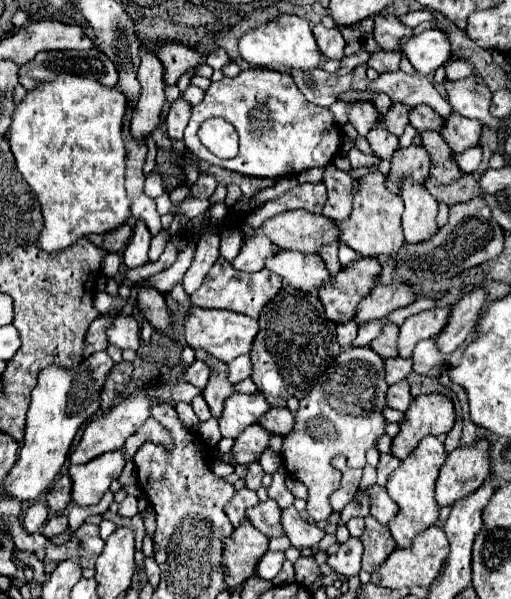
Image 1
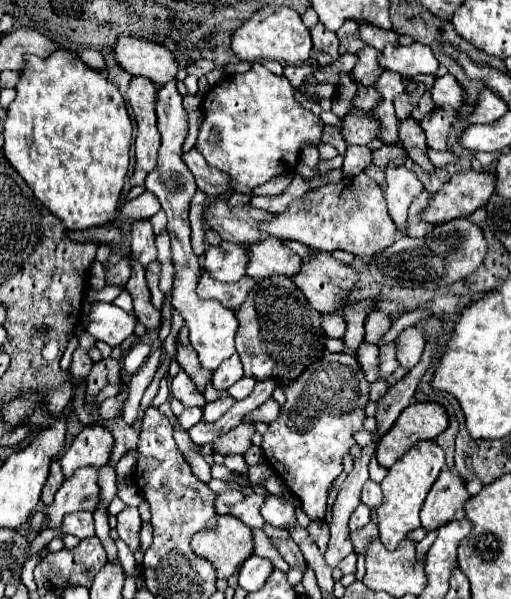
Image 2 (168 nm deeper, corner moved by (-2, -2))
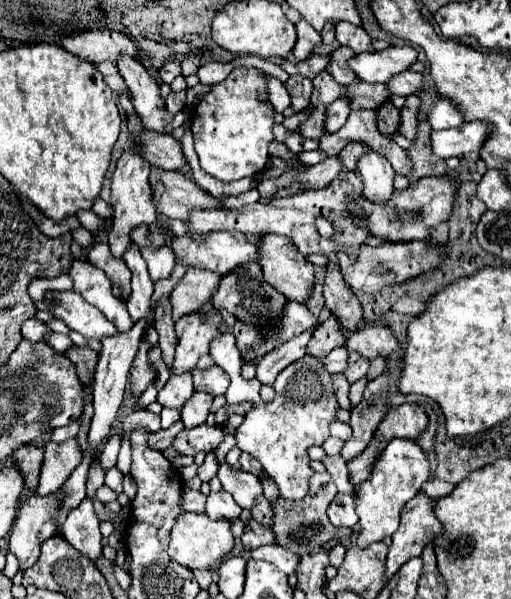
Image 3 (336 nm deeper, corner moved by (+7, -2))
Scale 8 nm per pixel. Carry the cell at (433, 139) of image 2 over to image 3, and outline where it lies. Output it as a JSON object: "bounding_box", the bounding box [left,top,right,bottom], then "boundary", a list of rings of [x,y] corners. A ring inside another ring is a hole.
{"bounding_box":[400,94,420,140],"boundary":[[[416,94],[406,98],[406,106],[400,110],[402,120],[400,120],[400,134],[416,140],[416,128],[418,128],[418,108],[420,108],[420,98]]]}

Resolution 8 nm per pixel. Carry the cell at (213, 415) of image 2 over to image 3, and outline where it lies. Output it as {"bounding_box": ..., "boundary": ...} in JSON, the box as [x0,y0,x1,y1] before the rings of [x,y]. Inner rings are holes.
{"bounding_box":[182,392,212,428],"boundary":[[[194,392],[194,396],[182,406],[182,422],[186,428],[196,428],[206,422],[212,406],[212,396],[204,392]]]}

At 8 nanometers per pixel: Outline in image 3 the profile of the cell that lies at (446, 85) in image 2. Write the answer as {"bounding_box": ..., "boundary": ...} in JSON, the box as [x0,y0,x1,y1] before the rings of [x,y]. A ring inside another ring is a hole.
{"bounding_box":[388,70,422,96],"boundary":[[[406,70],[404,74],[396,74],[396,78],[392,78],[388,82],[388,88],[392,90],[392,94],[410,96],[410,94],[418,94],[420,92],[420,82],[422,82],[422,74]]]}

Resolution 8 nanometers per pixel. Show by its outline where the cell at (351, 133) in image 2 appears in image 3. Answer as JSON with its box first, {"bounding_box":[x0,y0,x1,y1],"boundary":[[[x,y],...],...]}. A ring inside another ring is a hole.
{"bounding_box":[300,106,326,140],"boundary":[[[308,106],[312,110],[312,116],[300,126],[300,132],[304,138],[320,140],[326,134],[326,108],[324,106]]]}

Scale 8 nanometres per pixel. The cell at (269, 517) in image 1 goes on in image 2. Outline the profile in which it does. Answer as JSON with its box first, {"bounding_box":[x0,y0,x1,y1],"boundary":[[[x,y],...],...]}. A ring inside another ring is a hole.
{"bounding_box":[231,494,263,528],"boundary":[[[249,494],[245,496],[241,502],[237,502],[237,506],[233,506],[231,516],[239,518],[241,522],[245,522],[249,528],[261,528],[263,526],[263,518],[259,514],[259,508],[263,504],[263,496],[259,494]]]}

